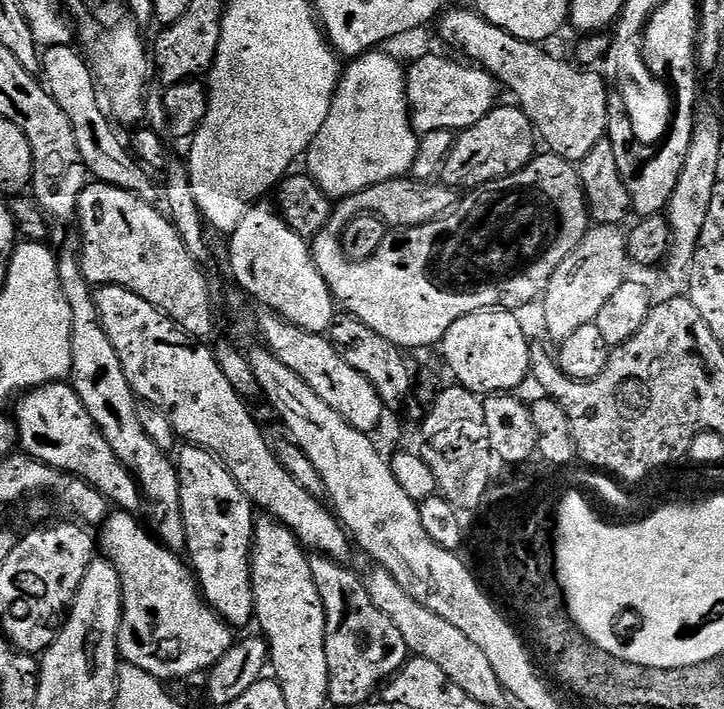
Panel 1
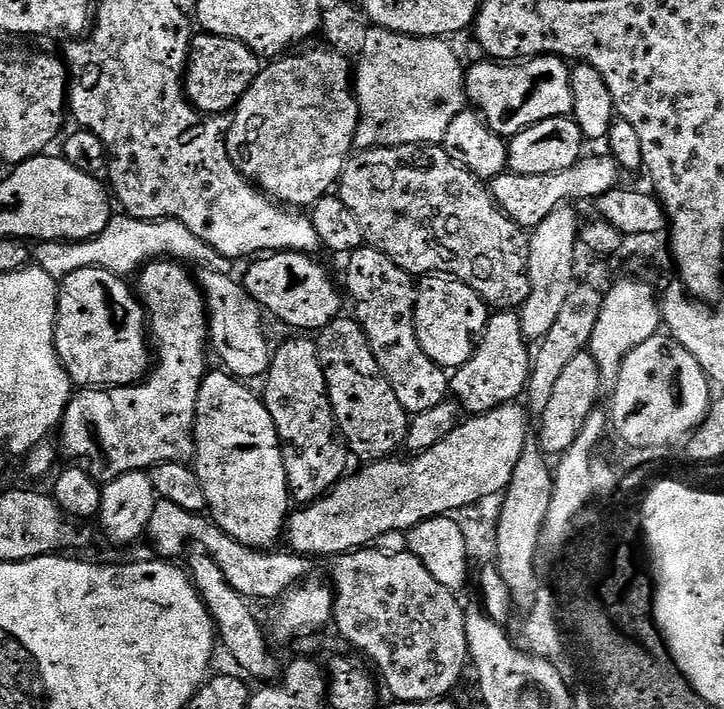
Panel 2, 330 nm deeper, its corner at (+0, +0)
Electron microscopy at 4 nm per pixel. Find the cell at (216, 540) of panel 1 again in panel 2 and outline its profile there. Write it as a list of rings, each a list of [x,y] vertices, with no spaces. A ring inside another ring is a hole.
[[[157,259],[145,264],[138,276],[138,299],[150,317],[151,335],[160,339],[160,364],[170,379],[176,380],[179,376],[184,379],[180,396],[164,388],[156,393],[147,392],[144,386],[124,386],[116,391],[84,390],[73,395],[64,411],[64,419],[58,429],[64,452],[72,459],[69,461],[90,470],[97,482],[109,484],[122,474],[143,469],[144,440],[148,444],[156,444],[156,452],[164,460],[184,462],[189,459],[189,436],[196,423],[194,393],[209,367],[204,348],[206,352],[210,333],[204,293],[193,273],[191,276],[184,268],[187,267],[183,263]]]

